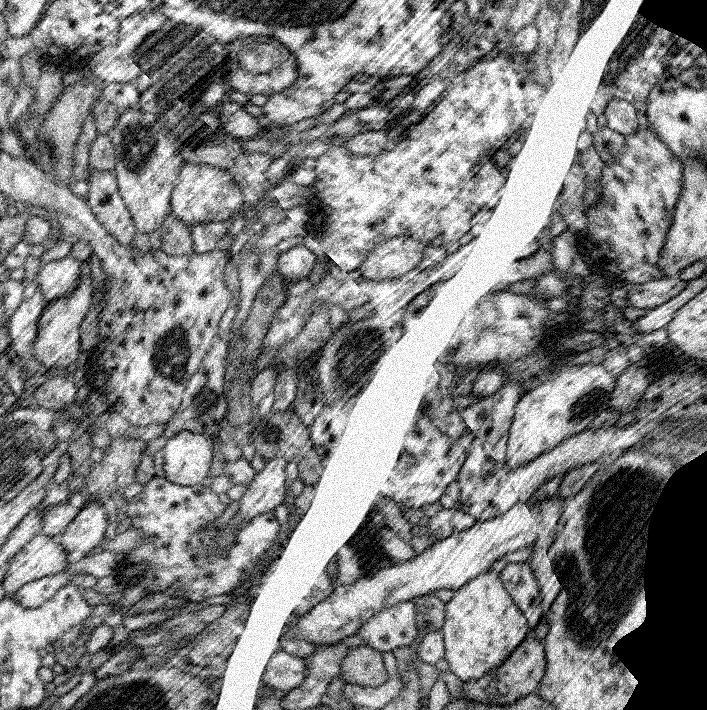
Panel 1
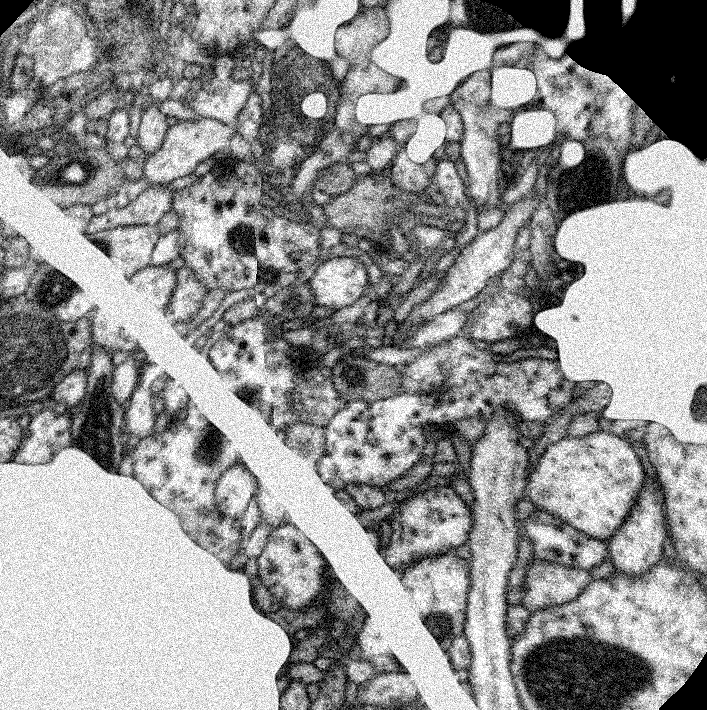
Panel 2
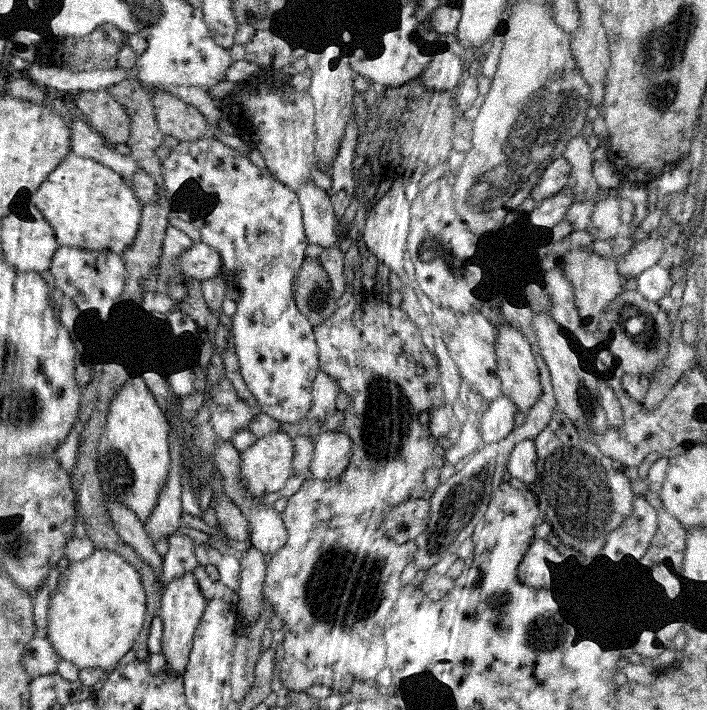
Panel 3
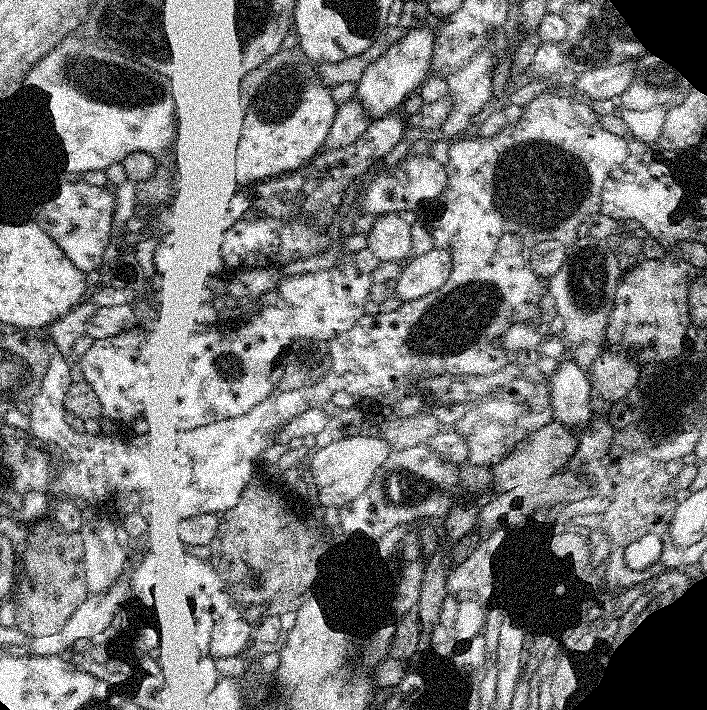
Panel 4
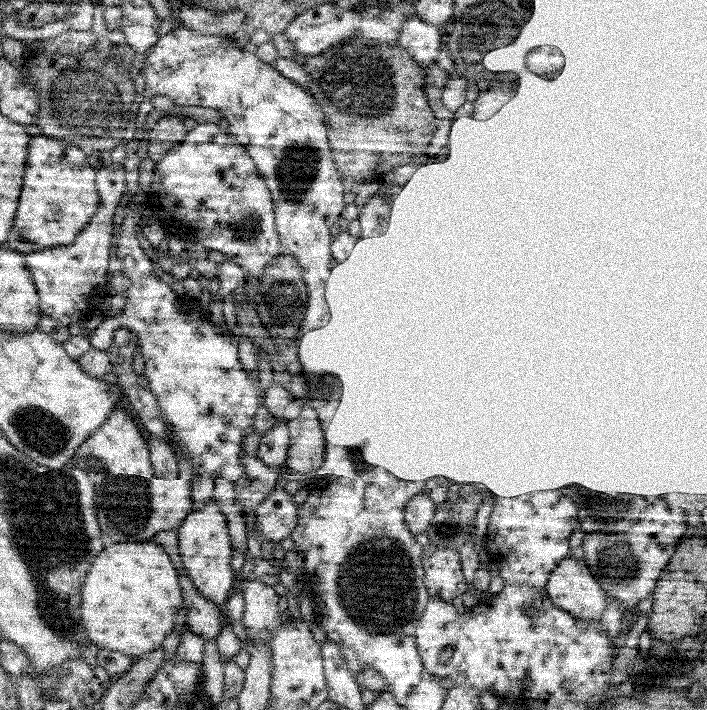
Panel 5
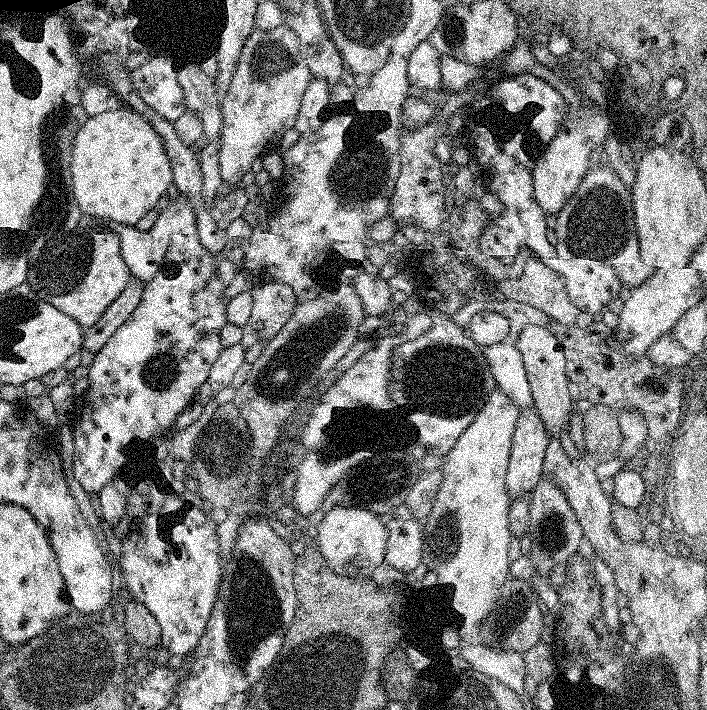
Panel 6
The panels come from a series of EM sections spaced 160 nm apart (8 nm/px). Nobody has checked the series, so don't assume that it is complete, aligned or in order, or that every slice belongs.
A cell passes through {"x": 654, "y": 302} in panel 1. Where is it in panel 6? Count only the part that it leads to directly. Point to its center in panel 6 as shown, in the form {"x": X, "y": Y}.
{"x": 99, "y": 333}

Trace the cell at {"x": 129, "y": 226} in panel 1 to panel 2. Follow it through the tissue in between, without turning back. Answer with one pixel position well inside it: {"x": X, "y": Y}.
{"x": 148, "y": 208}

